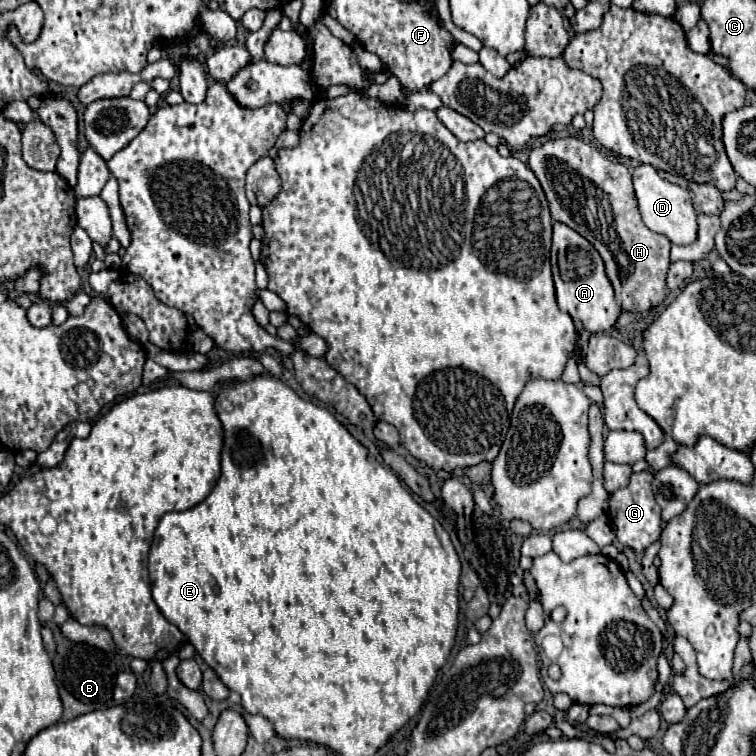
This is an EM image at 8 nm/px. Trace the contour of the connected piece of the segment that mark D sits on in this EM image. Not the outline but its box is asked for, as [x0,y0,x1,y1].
[632,164,696,244]

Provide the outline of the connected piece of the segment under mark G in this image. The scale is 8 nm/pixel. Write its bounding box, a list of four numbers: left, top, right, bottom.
[608,470,662,552]

